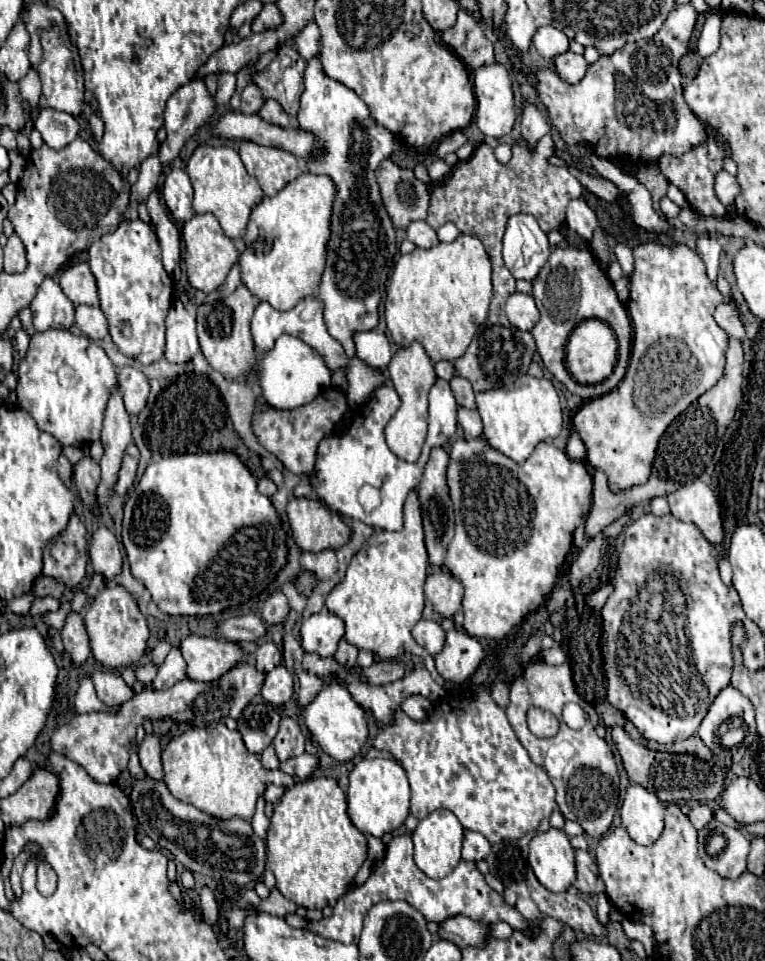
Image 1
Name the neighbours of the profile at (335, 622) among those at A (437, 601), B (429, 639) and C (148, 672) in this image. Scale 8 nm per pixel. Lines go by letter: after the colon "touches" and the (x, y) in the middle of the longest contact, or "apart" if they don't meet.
A: apart
B: apart
C: apart

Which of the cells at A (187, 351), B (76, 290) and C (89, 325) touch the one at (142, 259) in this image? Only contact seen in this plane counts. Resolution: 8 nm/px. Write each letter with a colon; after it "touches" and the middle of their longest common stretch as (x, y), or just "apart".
A: touches (165, 328)
B: touches (94, 279)
C: touches (106, 320)

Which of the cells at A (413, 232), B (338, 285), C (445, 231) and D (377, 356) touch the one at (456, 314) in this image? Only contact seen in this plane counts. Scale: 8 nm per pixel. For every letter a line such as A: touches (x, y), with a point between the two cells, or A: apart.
A: touches (428, 248)
B: touches (389, 276)
C: touches (451, 240)
D: touches (391, 340)

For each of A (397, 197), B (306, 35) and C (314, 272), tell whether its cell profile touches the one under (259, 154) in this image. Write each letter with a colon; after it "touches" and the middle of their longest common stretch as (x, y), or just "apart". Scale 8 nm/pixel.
A: apart
B: apart
C: touches (284, 186)

